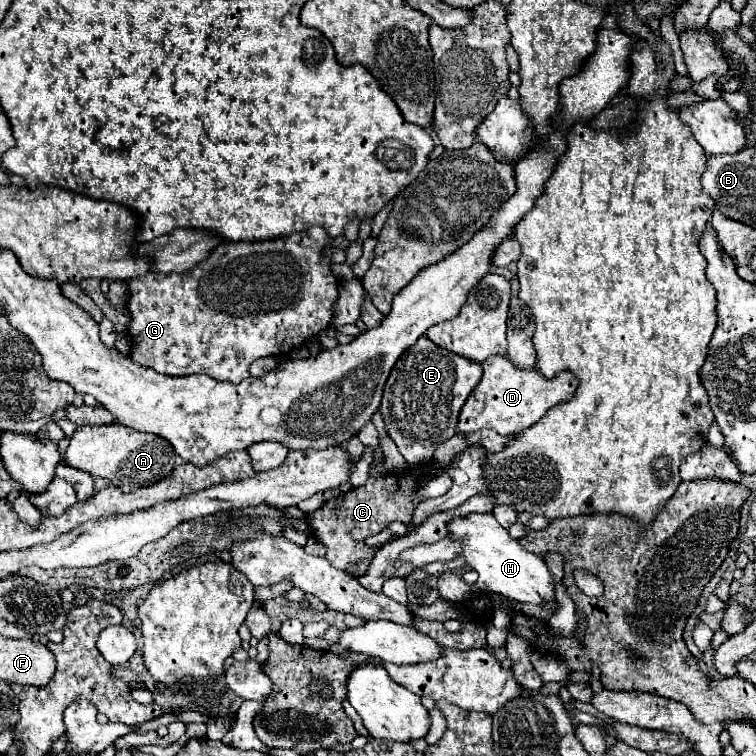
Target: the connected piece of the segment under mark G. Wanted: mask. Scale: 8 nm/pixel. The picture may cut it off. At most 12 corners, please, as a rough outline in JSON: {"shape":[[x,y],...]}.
{"shape":[[320,226],[128,284],[130,358],[240,384],[328,328]]}

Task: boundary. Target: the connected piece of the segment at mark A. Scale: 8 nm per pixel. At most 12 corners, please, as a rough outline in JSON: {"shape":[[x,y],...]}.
{"shape":[[80,426],[64,462],[132,492],[170,476],[164,438]]}

